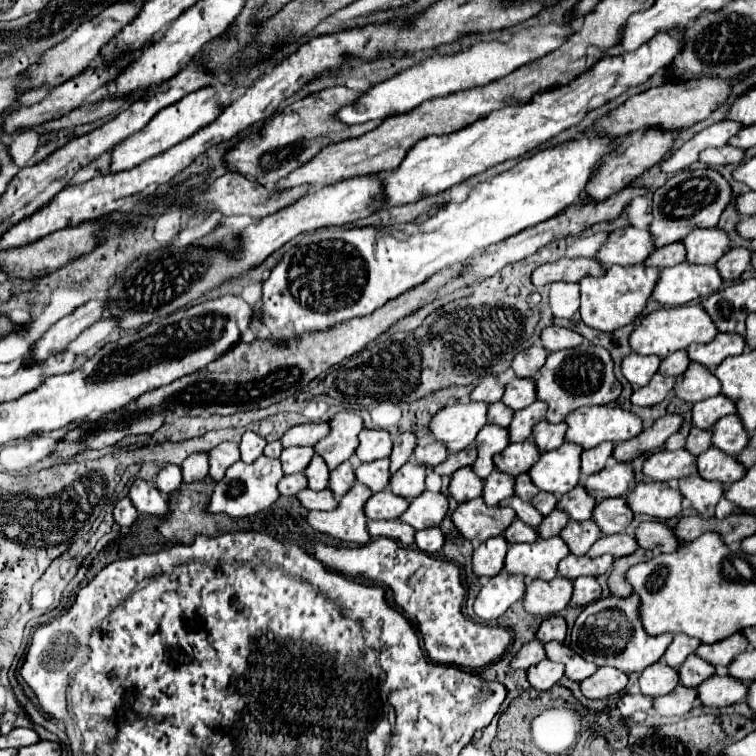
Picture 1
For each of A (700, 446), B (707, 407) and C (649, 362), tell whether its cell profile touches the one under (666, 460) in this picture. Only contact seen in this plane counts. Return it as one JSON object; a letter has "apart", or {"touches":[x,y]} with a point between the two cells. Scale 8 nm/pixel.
{"A":{"touches":[689,452]},"B":"apart","C":"apart"}

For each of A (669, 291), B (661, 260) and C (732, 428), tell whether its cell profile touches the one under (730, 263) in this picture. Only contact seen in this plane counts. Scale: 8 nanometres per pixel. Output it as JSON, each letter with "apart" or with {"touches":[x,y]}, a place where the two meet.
{"A":{"touches":[719,273]},"B":"apart","C":"apart"}

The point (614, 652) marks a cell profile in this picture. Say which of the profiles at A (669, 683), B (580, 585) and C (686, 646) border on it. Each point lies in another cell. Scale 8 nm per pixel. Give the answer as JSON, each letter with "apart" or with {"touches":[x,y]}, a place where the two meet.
{"A":{"touches":[650,665]},"B":{"touches":[589,603]},"C":{"touches":[667,647]}}

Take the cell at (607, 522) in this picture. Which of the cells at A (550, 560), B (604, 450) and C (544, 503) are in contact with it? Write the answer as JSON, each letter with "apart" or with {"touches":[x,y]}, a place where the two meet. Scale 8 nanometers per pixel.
{"A":"apart","B":"apart","C":"apart"}

